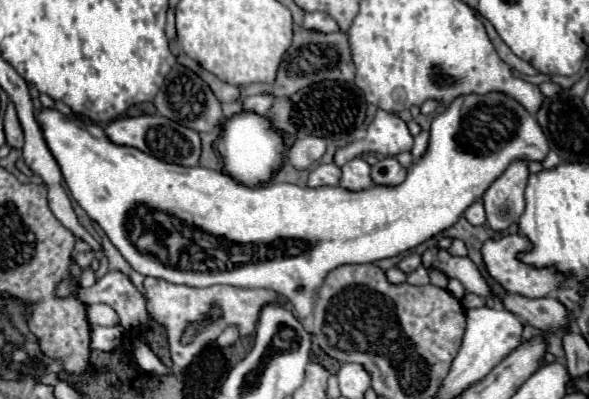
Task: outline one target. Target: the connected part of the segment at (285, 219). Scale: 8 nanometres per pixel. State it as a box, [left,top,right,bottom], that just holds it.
[36,93,548,319]

